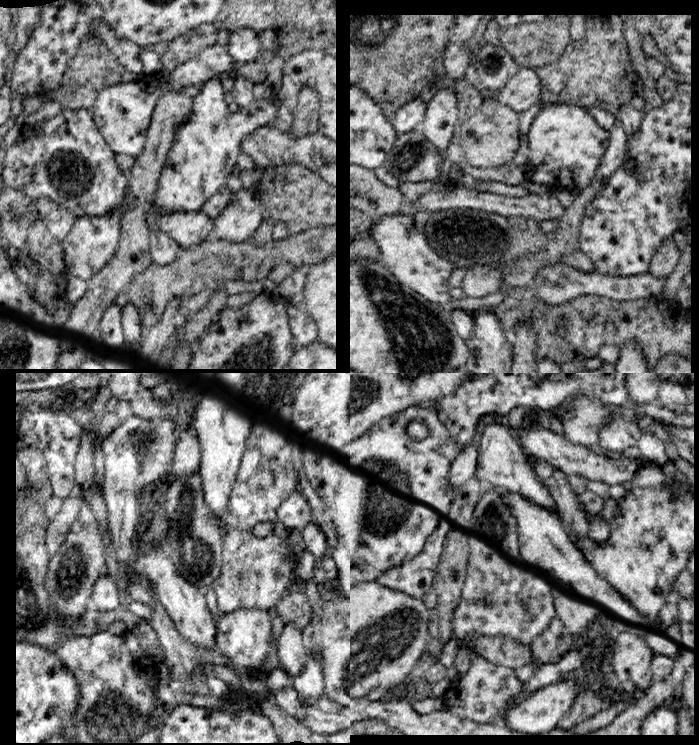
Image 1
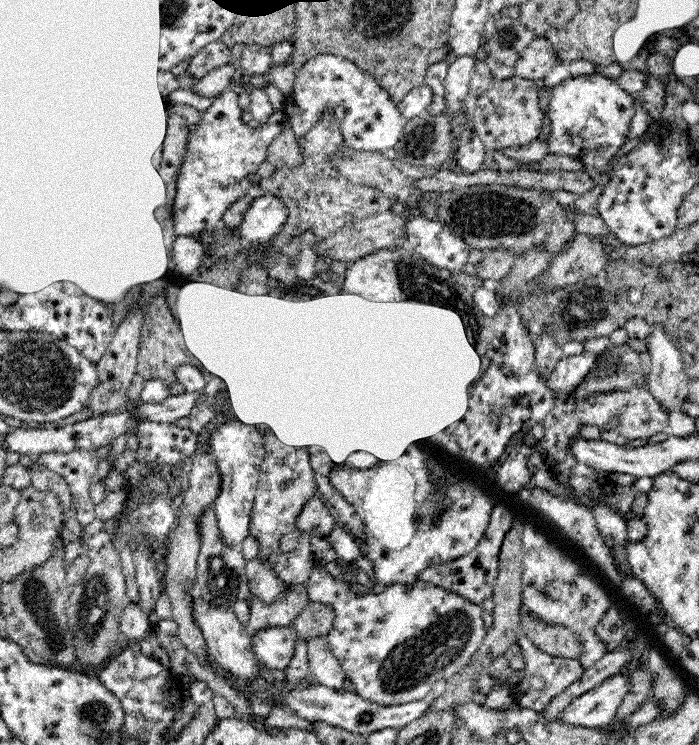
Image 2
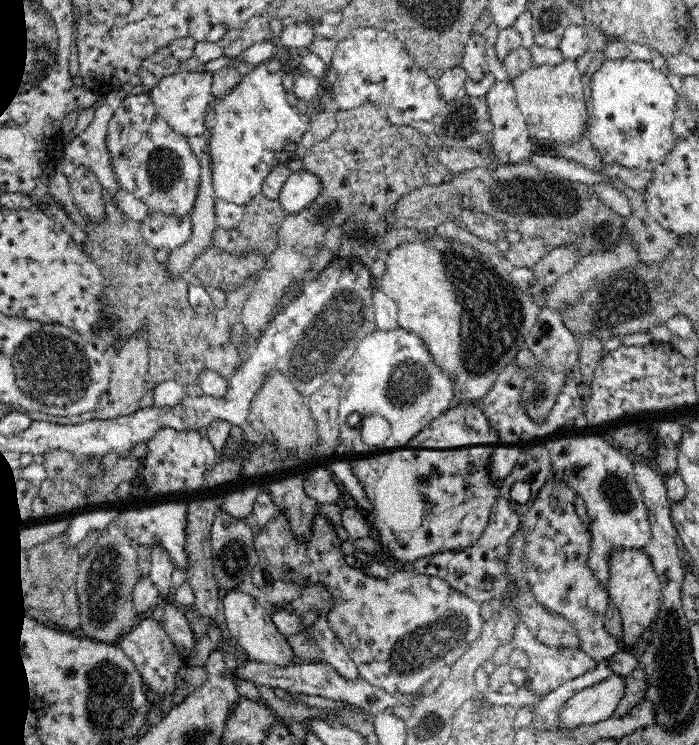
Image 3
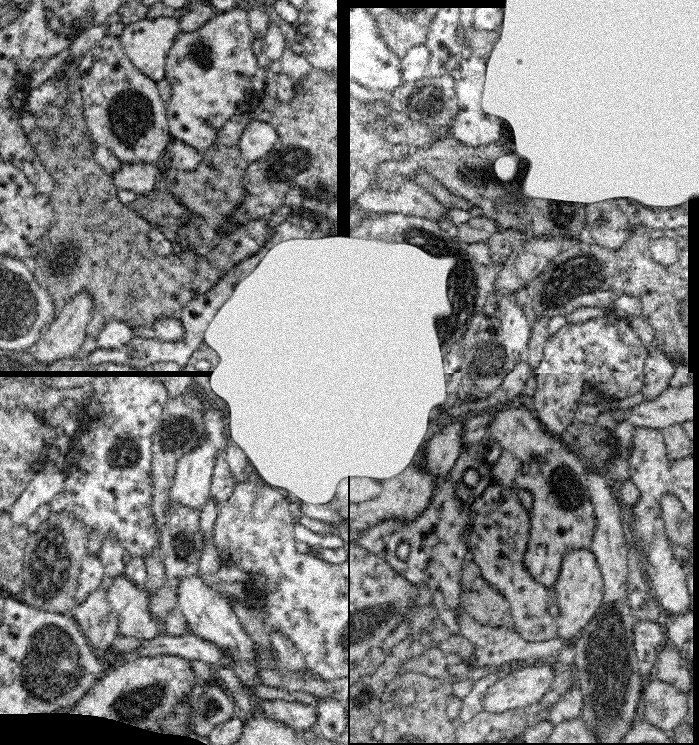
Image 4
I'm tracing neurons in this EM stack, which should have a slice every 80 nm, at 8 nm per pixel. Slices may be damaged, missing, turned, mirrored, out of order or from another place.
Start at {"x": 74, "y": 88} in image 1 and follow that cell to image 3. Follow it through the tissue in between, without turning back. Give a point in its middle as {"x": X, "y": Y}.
{"x": 161, "y": 63}

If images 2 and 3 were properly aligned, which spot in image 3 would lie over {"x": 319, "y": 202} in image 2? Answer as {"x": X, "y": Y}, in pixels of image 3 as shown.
{"x": 360, "y": 179}

